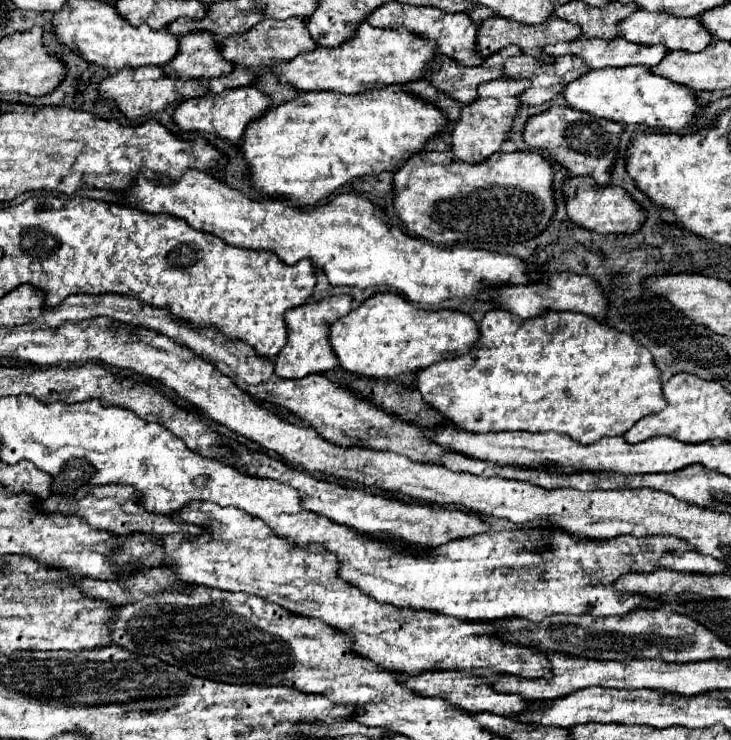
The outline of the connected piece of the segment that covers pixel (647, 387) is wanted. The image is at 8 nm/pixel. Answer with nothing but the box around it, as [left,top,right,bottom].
[413,309,667,445]

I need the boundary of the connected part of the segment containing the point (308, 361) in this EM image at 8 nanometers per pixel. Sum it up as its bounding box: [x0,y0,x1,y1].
[275,297,351,379]

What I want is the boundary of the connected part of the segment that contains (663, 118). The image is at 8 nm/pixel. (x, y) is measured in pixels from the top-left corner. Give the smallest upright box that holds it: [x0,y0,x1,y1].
[563,67,699,129]

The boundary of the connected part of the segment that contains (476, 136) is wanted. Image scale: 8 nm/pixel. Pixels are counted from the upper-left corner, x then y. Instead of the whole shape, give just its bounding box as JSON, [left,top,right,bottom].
[451,79,527,163]

